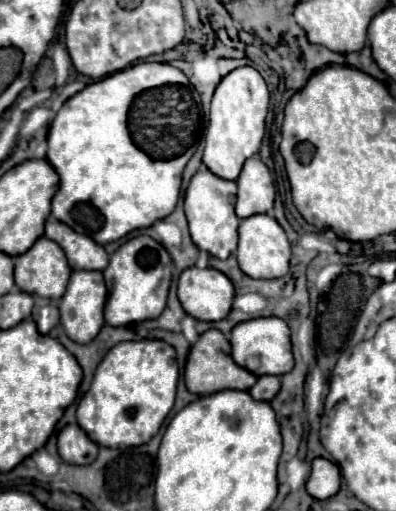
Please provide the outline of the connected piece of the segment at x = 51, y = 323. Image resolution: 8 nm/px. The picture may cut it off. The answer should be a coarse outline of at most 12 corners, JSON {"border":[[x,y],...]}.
{"border":[[54,304],[36,306],[34,318],[40,334],[48,334],[58,324]]}

